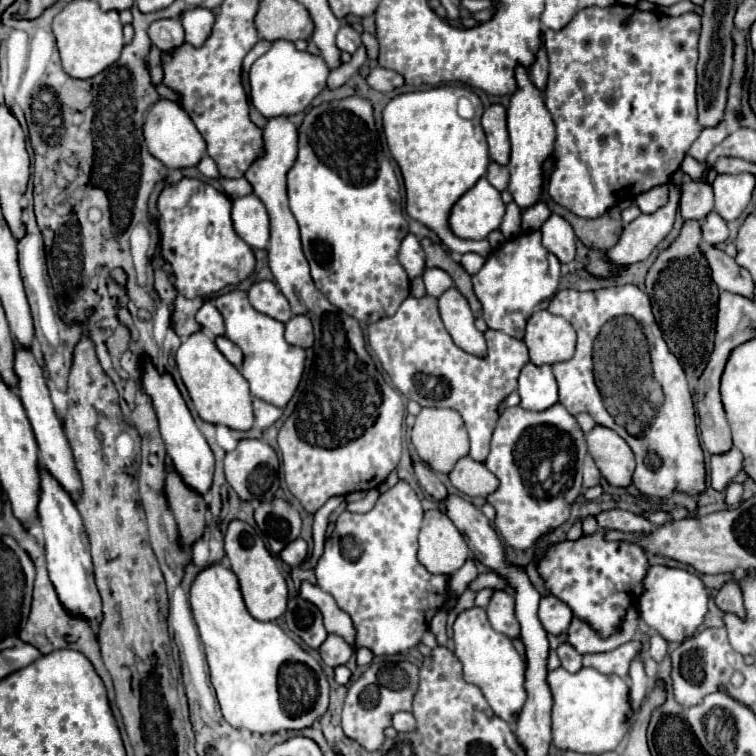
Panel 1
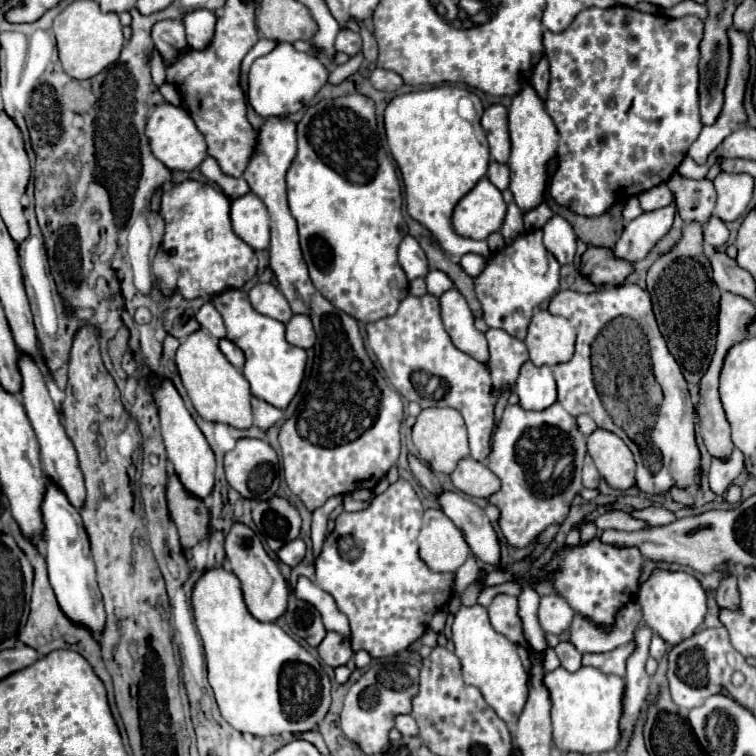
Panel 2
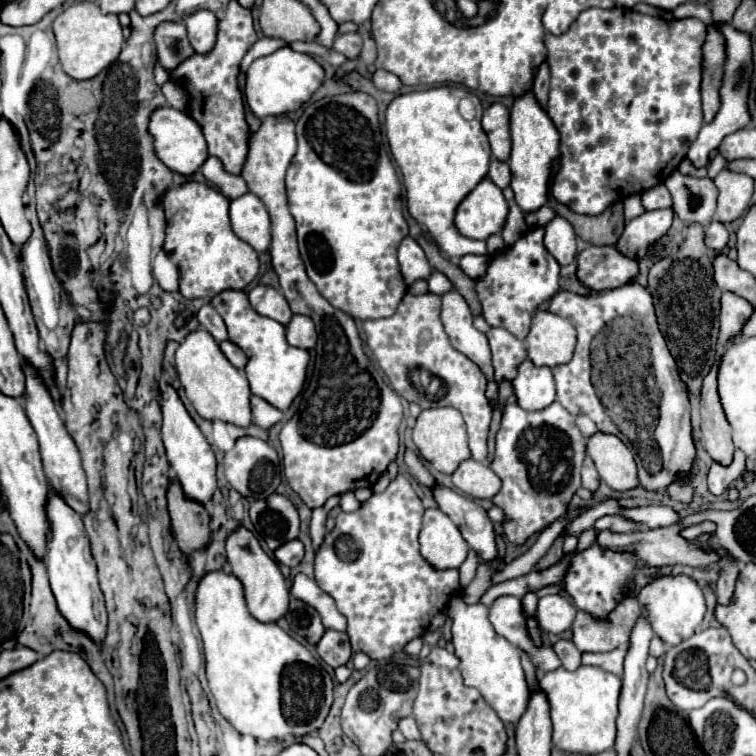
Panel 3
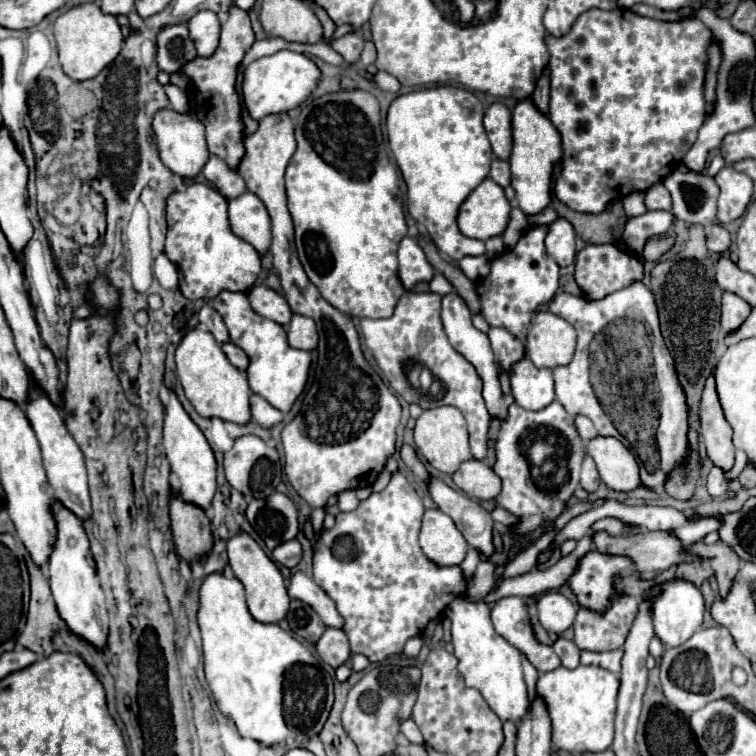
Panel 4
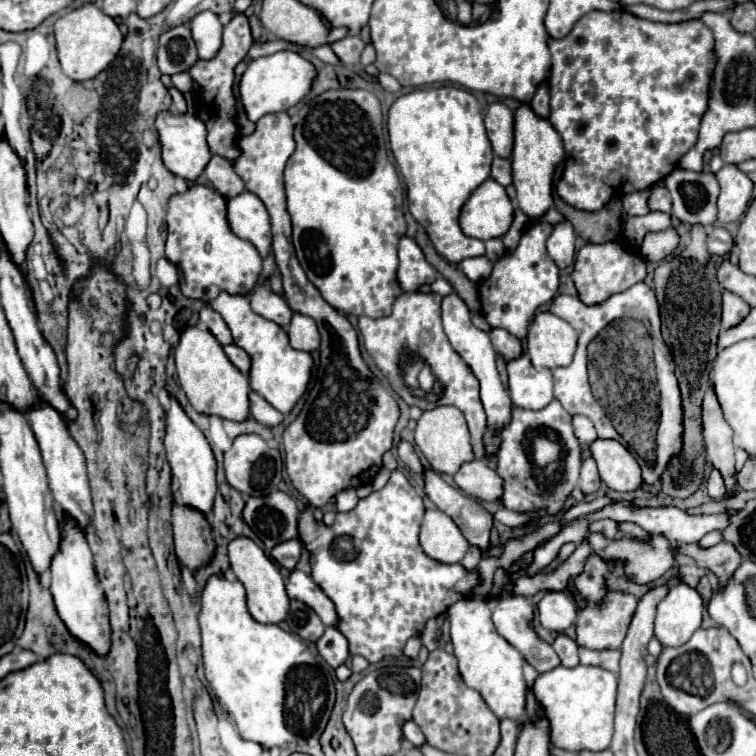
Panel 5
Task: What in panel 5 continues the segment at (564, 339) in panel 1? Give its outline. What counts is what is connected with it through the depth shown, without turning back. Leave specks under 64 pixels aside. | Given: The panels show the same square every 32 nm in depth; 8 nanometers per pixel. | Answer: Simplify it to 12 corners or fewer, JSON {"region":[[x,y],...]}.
{"region":[[552,312],[532,318],[536,370],[568,366],[576,330]]}

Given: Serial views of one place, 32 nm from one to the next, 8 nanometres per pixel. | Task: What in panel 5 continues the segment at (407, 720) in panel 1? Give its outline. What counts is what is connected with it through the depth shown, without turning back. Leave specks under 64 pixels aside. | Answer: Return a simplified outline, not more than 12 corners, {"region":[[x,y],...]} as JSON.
{"region":[[408,720],[402,728],[404,736],[414,744],[422,746],[422,730]]}

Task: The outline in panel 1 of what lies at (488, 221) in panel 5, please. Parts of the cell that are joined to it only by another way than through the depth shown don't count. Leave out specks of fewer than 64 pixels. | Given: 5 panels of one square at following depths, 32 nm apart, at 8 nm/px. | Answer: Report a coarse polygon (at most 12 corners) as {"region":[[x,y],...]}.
{"region":[[482,176],[452,206],[458,238],[500,228],[500,192]]}

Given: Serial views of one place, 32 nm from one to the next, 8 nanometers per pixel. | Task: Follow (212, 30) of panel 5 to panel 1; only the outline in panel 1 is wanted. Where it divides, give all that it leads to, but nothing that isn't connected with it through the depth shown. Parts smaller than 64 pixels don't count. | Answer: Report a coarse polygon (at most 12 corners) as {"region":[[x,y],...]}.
{"region":[[184,10],[180,22],[186,42],[202,46],[212,32],[212,10]]}

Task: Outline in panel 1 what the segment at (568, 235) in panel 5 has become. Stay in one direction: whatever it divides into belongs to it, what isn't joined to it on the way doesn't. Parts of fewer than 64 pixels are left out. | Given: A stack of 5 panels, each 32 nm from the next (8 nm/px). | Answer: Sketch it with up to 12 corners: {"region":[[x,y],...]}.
{"region":[[550,214],[540,228],[542,244],[562,264],[576,252],[572,226]]}

